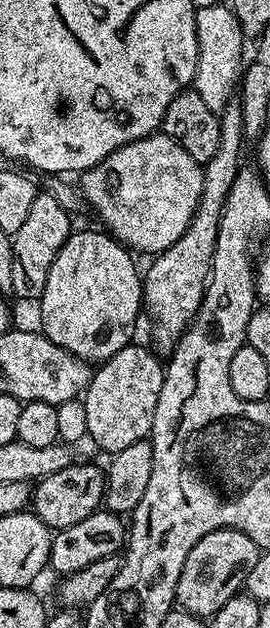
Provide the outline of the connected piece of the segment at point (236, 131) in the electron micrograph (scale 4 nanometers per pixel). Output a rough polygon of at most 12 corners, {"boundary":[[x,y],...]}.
{"boundary":[[232,103],[191,226],[142,274],[155,341],[174,349],[201,307],[245,138]]}

